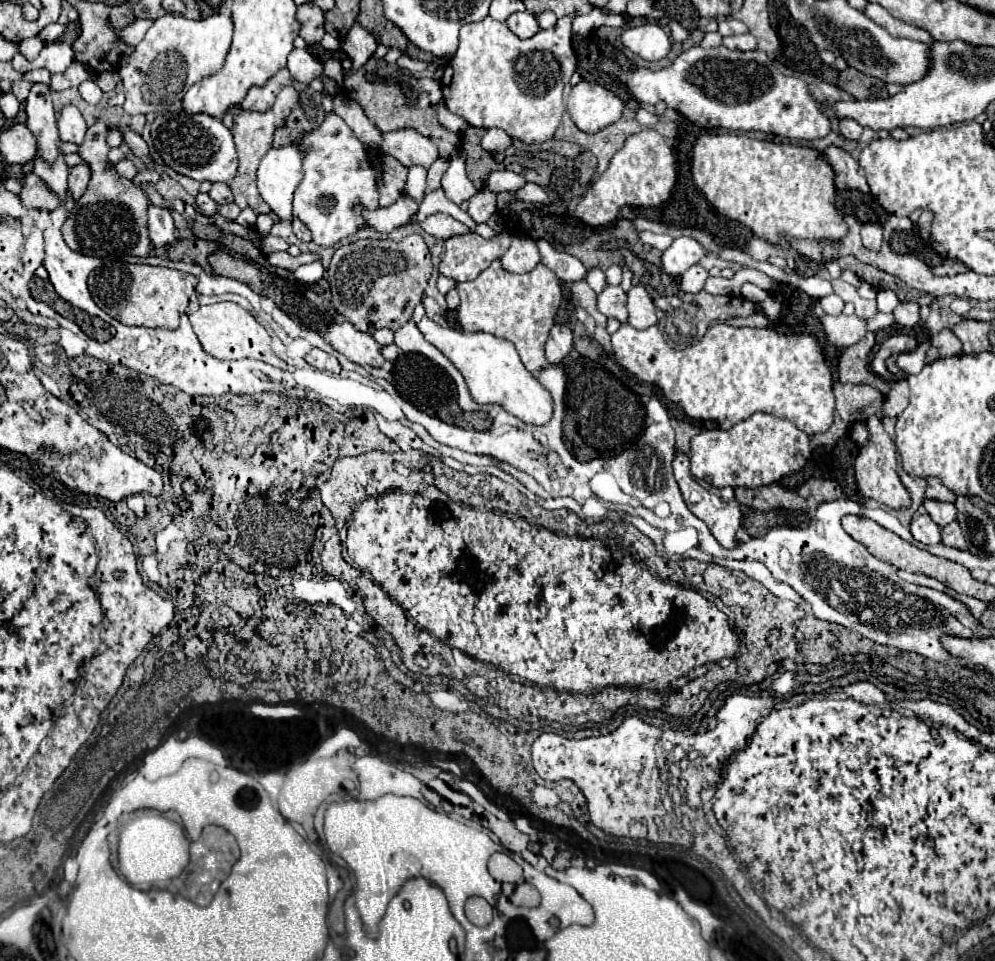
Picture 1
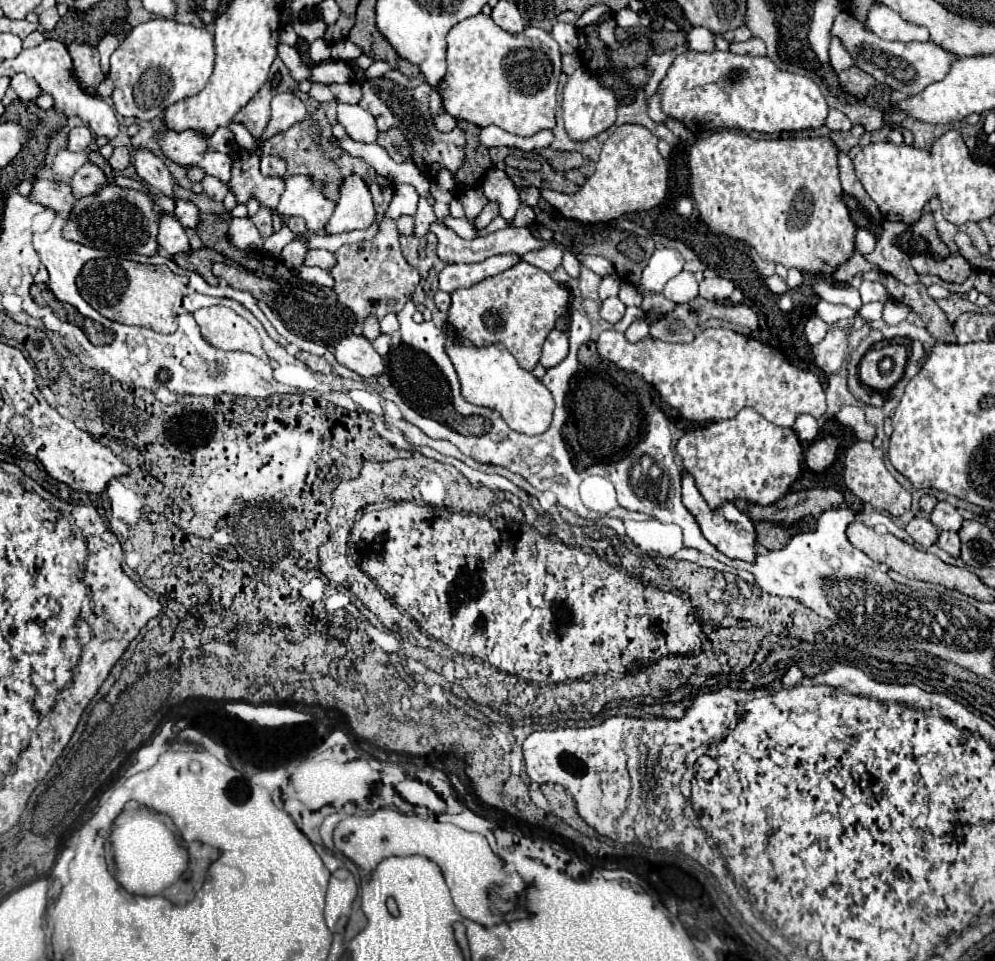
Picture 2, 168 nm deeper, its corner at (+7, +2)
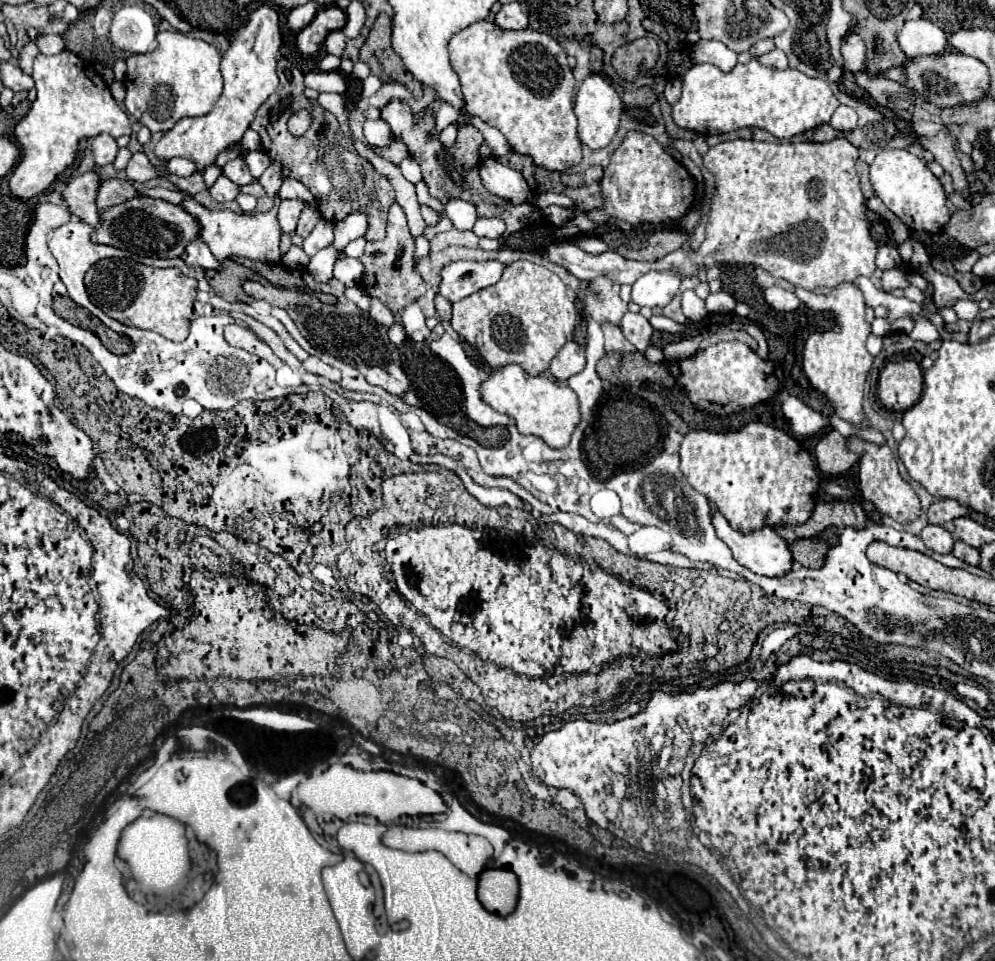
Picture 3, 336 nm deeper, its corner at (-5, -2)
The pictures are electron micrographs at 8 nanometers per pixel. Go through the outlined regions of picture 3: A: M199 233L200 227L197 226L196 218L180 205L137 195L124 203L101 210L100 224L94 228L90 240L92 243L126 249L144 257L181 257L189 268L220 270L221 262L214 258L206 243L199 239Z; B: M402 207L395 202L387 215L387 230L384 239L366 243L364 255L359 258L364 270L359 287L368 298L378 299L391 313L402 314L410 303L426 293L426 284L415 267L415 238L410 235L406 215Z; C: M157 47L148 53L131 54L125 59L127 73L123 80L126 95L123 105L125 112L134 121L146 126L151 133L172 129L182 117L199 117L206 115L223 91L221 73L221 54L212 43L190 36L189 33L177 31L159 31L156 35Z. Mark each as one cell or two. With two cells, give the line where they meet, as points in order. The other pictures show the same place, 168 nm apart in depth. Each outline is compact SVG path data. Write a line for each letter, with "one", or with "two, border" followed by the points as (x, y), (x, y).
A: two, border (198, 238), (191, 239), (185, 245), (182, 257)
B: one
C: one

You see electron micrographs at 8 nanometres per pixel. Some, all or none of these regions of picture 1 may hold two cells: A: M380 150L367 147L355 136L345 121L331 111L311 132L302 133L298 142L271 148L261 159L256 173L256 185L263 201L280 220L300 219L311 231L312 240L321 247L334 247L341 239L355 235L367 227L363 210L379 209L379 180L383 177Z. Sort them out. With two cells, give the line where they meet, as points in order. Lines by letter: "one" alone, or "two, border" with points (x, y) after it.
A: two, border (293, 146), (303, 153), (303, 174), (294, 189), (291, 201), (291, 213), (294, 217)

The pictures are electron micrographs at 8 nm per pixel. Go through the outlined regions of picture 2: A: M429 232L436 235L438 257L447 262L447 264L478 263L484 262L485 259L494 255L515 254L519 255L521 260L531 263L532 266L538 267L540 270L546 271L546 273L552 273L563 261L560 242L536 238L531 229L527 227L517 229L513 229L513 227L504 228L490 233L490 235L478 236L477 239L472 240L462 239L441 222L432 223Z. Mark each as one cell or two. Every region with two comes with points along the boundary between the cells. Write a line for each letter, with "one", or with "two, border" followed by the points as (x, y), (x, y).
A: two, border (560, 248), (554, 243), (550, 243), (538, 250), (529, 250), (520, 257)

